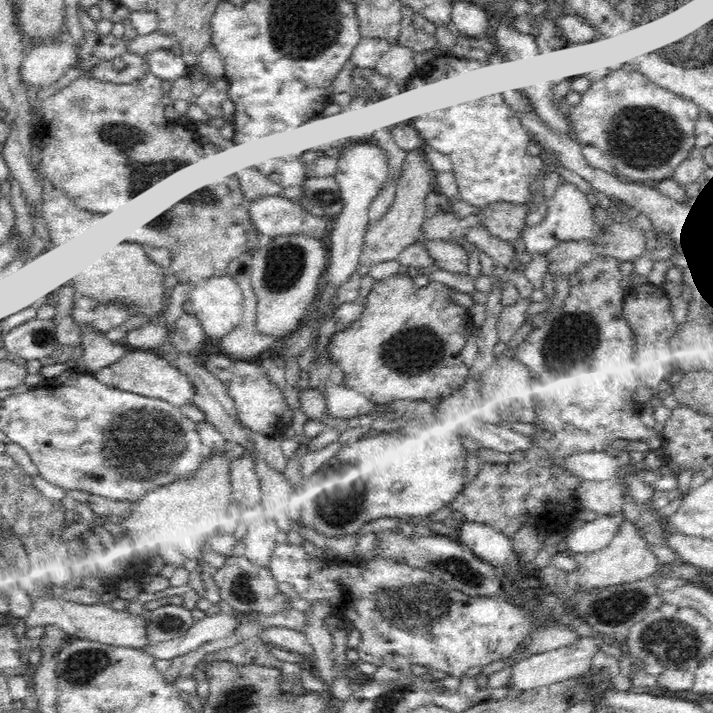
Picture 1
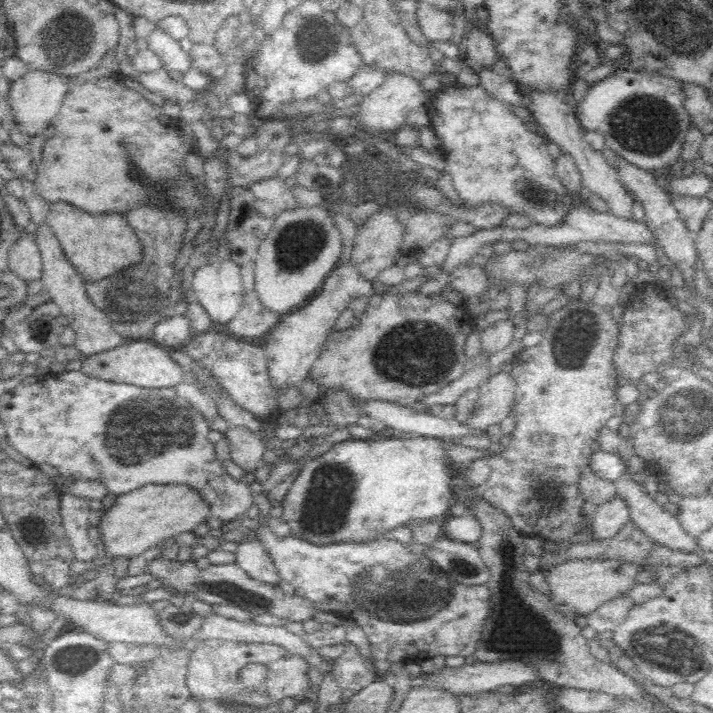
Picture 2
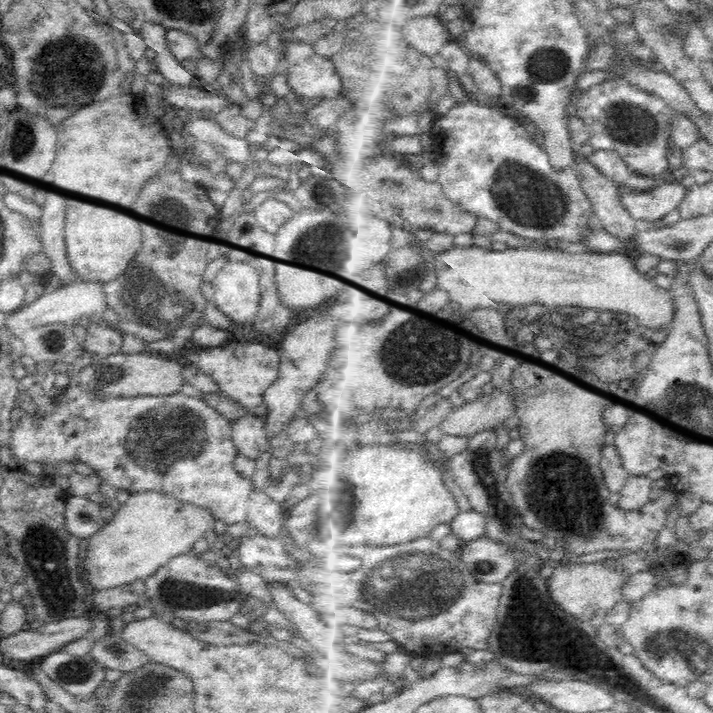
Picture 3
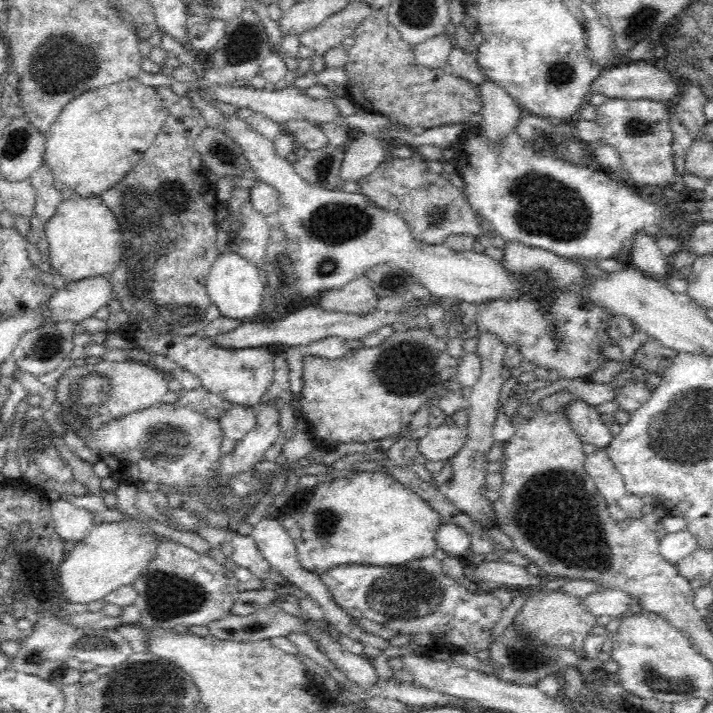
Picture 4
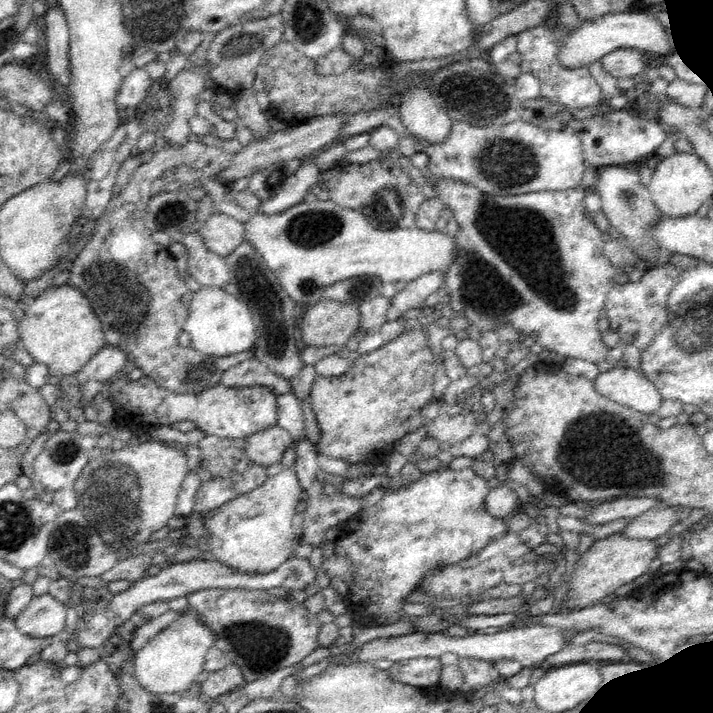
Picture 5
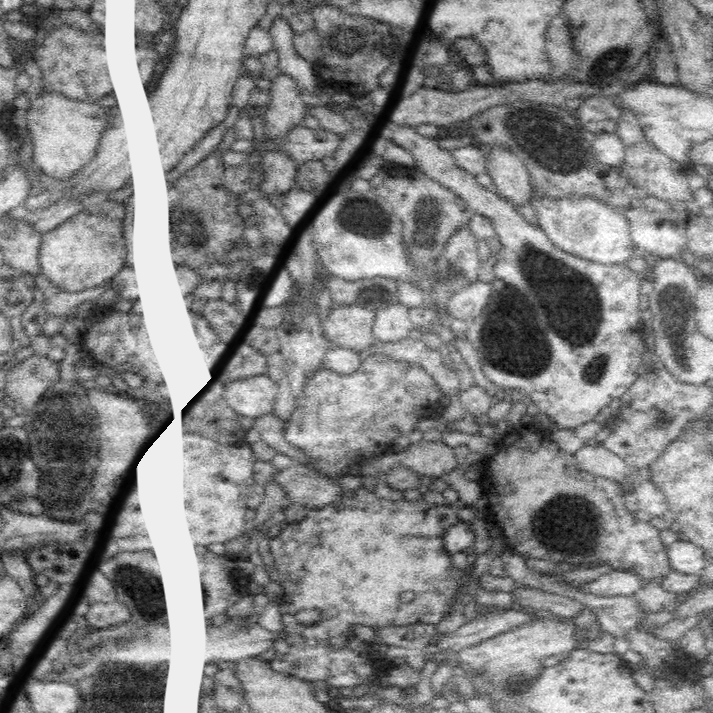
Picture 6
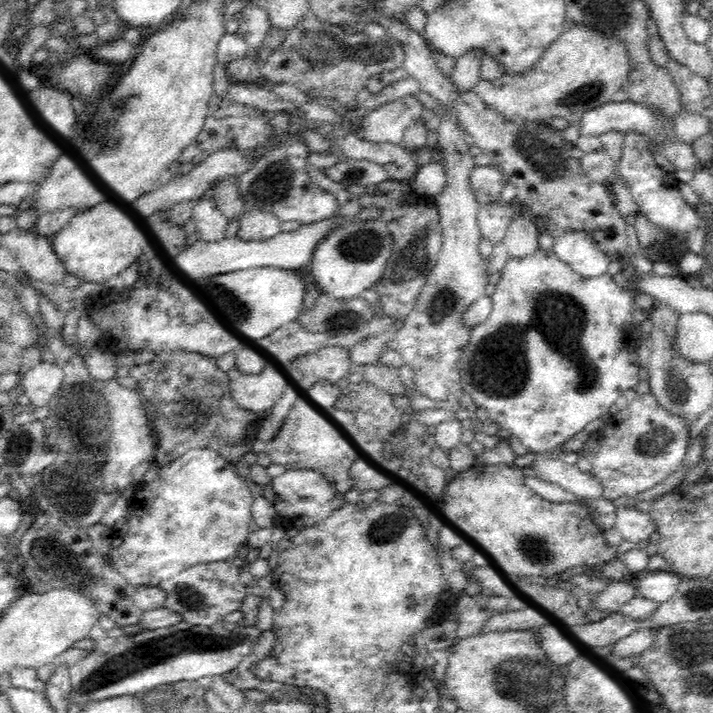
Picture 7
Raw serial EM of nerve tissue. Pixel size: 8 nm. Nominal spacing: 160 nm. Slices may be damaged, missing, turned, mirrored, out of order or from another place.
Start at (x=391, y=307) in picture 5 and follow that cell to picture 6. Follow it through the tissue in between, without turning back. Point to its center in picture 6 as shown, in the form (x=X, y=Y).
(x=466, y=305)

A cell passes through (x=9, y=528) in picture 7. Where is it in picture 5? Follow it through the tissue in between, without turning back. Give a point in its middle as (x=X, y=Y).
(x=45, y=616)

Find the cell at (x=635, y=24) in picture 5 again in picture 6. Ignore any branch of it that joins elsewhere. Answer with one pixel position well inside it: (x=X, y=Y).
(x=674, y=120)

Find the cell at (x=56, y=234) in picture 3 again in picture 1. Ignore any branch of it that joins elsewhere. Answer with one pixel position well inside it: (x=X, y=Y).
(x=98, y=352)

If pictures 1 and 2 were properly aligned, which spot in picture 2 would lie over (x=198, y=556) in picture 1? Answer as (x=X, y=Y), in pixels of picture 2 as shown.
(x=190, y=548)

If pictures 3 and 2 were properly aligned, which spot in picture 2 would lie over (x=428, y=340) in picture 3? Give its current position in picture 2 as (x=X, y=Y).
(x=416, y=352)

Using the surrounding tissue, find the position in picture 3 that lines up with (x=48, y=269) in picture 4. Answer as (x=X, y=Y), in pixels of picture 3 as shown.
(x=59, y=269)

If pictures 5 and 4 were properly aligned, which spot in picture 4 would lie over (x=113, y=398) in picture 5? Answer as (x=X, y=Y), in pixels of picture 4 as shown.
(x=112, y=319)

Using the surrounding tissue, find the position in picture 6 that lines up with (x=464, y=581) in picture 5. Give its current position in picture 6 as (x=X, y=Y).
(x=396, y=599)

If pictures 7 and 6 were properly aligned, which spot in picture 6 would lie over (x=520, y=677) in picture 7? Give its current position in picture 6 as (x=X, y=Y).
(x=521, y=681)

